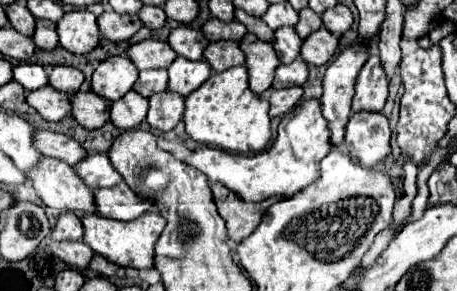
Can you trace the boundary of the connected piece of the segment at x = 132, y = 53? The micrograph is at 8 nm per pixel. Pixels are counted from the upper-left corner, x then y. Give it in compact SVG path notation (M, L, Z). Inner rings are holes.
M141 40L127 50L127 56L139 70L149 68L169 68L177 58L177 52L163 40Z

